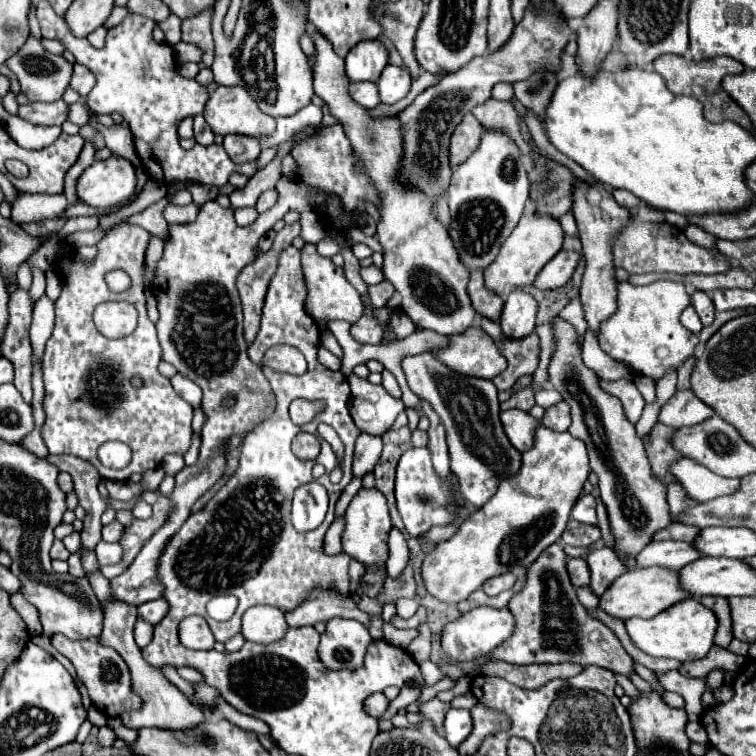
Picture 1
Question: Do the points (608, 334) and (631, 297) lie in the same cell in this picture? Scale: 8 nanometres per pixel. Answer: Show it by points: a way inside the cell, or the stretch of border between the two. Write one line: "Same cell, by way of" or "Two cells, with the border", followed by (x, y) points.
Same cell, by way of (624, 316)

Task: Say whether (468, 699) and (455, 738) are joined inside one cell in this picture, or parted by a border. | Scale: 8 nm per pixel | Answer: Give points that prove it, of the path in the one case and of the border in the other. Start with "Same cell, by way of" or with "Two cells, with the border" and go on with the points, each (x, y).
Two cells, with the border (451, 707), (470, 711)

